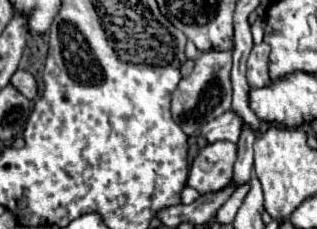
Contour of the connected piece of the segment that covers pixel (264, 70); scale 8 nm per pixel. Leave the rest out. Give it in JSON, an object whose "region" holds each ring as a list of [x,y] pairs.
{"region":[[[256,44],[250,52],[248,58],[248,84],[250,88],[264,88],[270,86],[270,76],[268,76],[268,56],[270,56],[270,46]]]}

